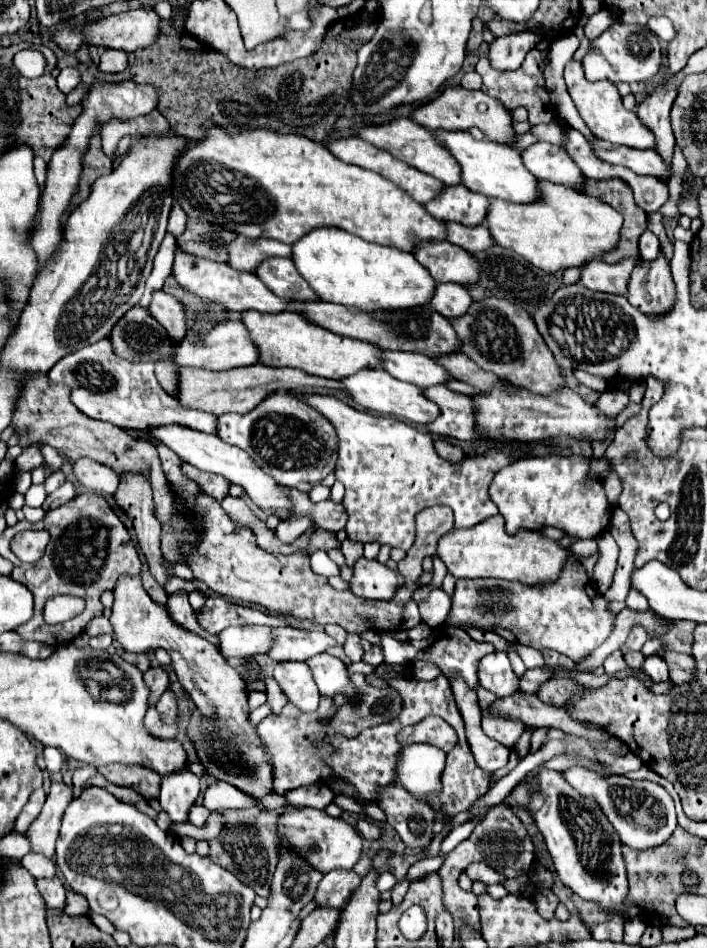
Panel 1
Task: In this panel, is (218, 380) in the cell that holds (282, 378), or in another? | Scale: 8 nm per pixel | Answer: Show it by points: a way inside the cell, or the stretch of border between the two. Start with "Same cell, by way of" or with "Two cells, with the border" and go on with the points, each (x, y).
Same cell, by way of (250, 382)

